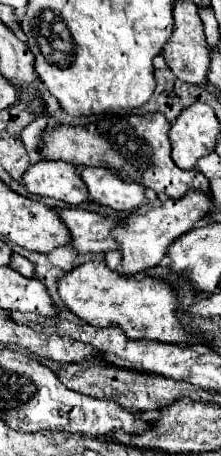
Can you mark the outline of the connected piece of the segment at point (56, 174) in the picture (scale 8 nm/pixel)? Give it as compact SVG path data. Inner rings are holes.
M39 160L31 164L23 174L23 186L31 194L55 198L71 206L89 200L87 188L83 186L83 180L79 180L77 168L67 162Z

